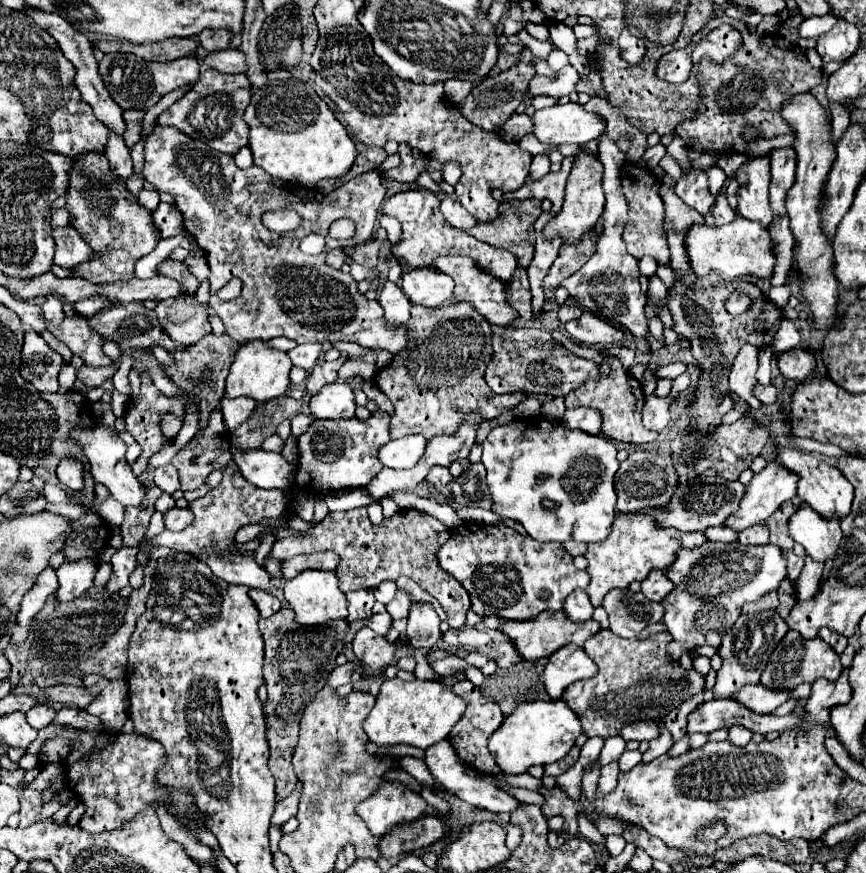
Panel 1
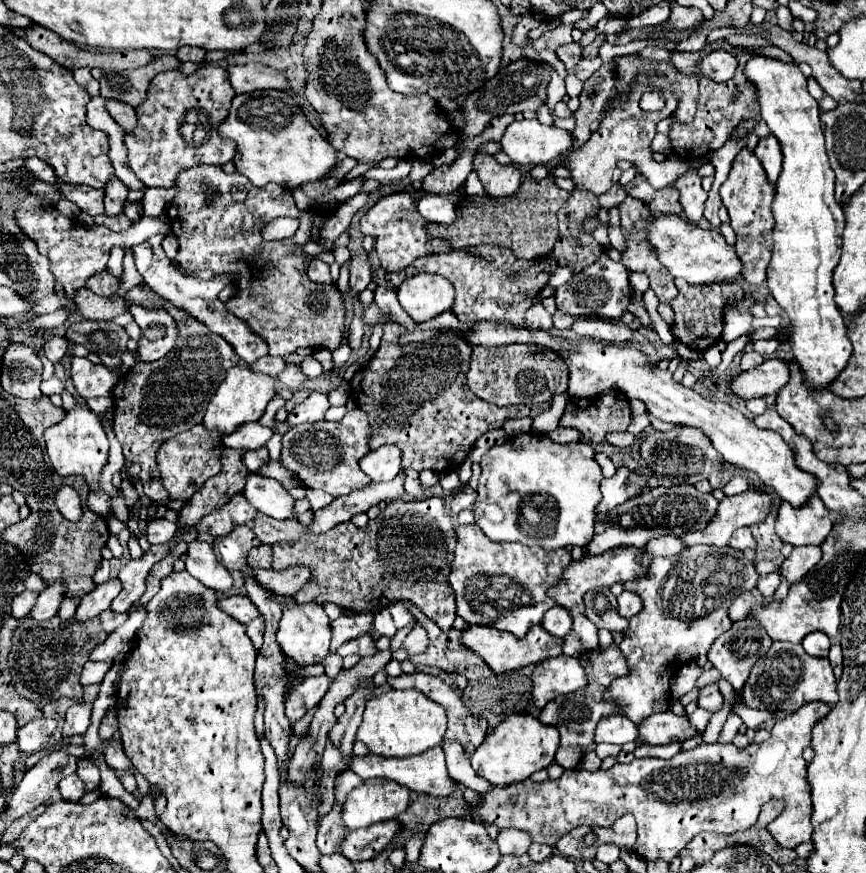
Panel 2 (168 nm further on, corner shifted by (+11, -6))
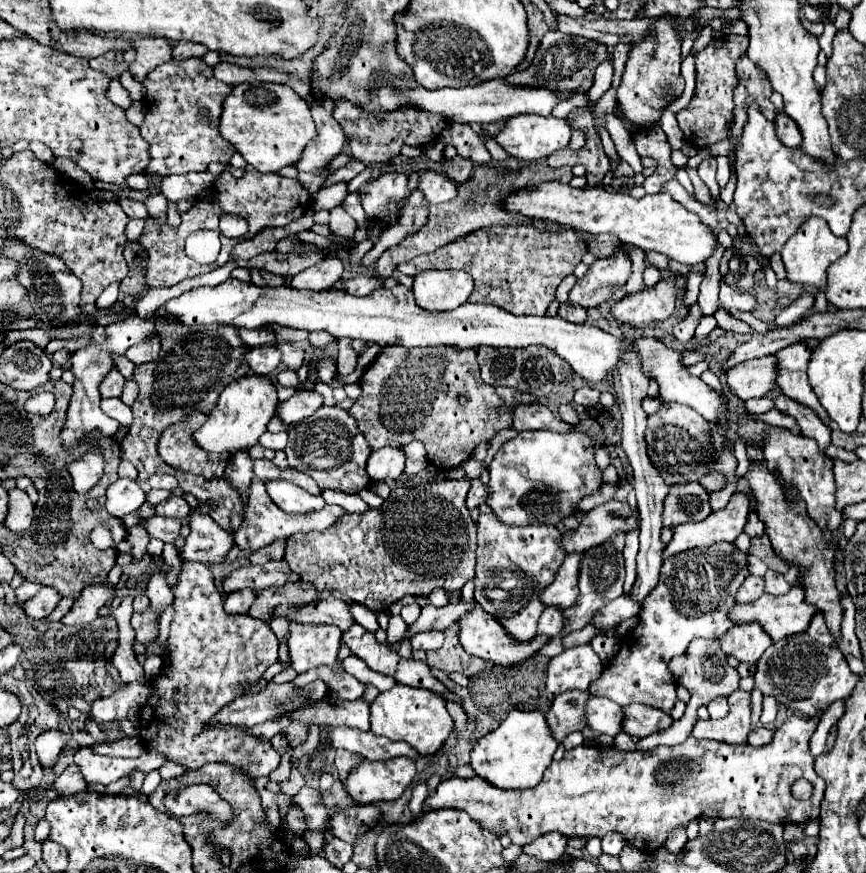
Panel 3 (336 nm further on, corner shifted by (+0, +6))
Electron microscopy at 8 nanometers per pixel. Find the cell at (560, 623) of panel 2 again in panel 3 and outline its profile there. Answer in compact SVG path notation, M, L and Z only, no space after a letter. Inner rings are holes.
M548 607L544 609L540 621L538 621L538 631L536 635L544 635L544 637L554 637L562 631L564 627L564 617L562 617L562 611L556 609L556 607Z

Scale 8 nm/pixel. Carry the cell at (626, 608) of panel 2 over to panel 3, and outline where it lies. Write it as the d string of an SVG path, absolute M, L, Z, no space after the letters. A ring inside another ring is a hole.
M620 595L618 599L614 599L606 607L602 607L602 611L598 615L592 615L592 619L588 623L594 625L600 633L606 633L608 629L622 623L624 619L638 615L638 611L640 611L640 607L630 599L630 595Z

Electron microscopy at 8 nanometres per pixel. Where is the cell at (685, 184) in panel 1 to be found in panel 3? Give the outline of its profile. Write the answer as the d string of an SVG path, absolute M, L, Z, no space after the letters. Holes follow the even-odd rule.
M708 157L708 159L704 159L702 163L700 163L700 167L698 167L698 175L700 175L700 179L710 187L710 193L712 193L712 197L720 197L720 187L718 187L718 183L716 183L716 159L714 157Z

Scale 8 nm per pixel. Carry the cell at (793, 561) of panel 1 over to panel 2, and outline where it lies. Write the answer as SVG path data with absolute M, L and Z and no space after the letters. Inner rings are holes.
M775 571L775 573L763 575L763 577L759 579L759 583L757 583L757 589L761 591L763 597L769 599L769 597L775 593L775 589L779 587L779 583L781 583L781 575L779 575L779 571Z

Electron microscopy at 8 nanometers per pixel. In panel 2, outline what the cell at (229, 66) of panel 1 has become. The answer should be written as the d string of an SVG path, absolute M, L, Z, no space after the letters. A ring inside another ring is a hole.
M245 63L245 65L231 65L227 67L229 83L237 93L251 93L257 89L283 89L293 93L285 81L285 77L267 65L261 63Z

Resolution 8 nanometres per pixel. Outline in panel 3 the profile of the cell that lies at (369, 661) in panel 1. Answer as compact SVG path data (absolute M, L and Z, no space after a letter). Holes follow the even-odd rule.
M338 749L338 751L336 751L336 769L338 769L340 781L344 781L346 775L348 775L348 771L350 771L354 765L358 765L360 761L362 761L360 755L354 755L354 753L350 753L350 751Z

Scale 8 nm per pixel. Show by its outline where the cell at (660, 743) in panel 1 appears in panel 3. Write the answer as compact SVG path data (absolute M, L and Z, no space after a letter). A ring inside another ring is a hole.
M718 543L706 549L698 547L668 557L662 565L658 585L642 605L638 627L620 639L618 655L608 663L602 675L590 683L588 691L618 703L620 707L634 699L634 703L671 712L678 697L676 681L668 671L668 661L674 655L684 653L692 639L718 639L734 625L728 619L728 611L736 603L736 591L746 577L746 555L732 543ZM686 603L698 603L698 607Z

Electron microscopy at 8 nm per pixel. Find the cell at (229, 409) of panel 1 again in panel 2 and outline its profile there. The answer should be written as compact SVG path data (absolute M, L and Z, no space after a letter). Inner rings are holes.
M259 421L243 423L243 427L237 427L235 433L223 435L223 445L235 447L235 449L245 449L245 451L259 449L269 441L271 435L273 435L273 431L265 425L261 425Z

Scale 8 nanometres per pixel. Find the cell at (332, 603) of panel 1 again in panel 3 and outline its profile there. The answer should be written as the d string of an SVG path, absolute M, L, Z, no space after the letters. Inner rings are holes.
M290 625L290 667L300 675L320 665L336 665L342 631L334 625Z

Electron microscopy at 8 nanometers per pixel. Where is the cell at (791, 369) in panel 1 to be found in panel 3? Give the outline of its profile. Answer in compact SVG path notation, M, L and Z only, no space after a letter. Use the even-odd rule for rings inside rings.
M766 355L752 361L742 361L726 371L730 393L740 401L752 397L766 397L776 383L776 359Z

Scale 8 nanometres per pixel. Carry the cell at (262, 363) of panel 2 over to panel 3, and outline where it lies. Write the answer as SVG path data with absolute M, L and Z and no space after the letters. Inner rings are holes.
M274 345L252 347L246 353L246 363L256 375L270 375L276 371L276 365L280 363L280 351Z

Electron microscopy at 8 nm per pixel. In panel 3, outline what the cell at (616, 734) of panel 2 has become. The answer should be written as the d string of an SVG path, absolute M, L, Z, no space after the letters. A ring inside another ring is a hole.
M590 697L586 703L586 721L588 727L596 733L606 733L612 737L618 735L622 731L622 717L622 707L612 703L610 699Z

